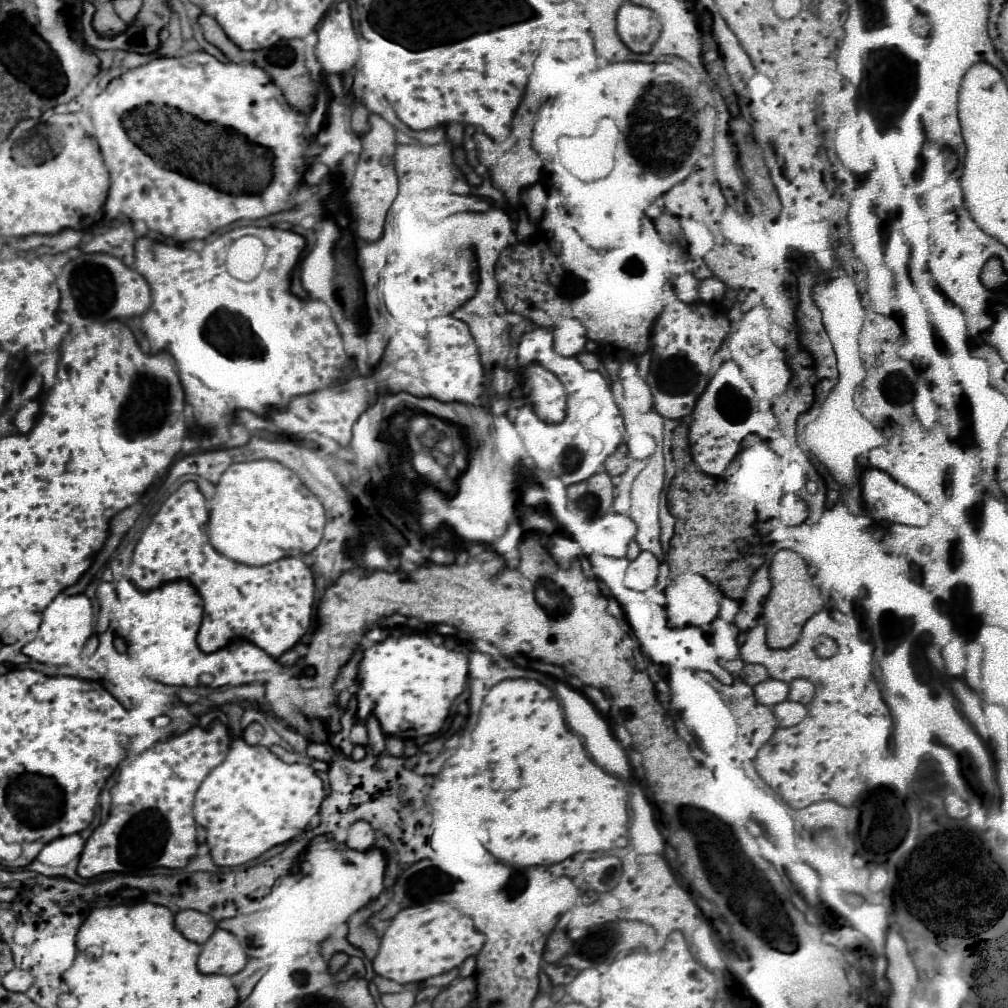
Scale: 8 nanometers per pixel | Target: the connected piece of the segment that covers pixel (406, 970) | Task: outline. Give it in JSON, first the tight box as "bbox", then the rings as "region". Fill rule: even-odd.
{"bbox":[372,901,486,983],"region":[[[430,901],[424,905],[406,907],[390,921],[372,965],[374,973],[396,983],[420,983],[428,977],[460,967],[466,957],[476,957],[484,943],[486,935],[474,927],[472,917],[448,901]]]}

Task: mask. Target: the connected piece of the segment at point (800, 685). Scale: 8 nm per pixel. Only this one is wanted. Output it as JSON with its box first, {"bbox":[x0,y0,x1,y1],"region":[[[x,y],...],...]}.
{"bbox":[788,679,814,705],"region":[[[794,679],[790,683],[790,695],[788,695],[790,701],[808,705],[812,701],[812,697],[814,697],[814,685],[808,679]]]}

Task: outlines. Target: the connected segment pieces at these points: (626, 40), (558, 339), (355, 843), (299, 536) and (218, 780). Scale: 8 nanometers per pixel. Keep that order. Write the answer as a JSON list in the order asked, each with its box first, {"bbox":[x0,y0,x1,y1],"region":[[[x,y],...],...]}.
[{"bbox":[616,3,662,53],"region":[[[634,3],[622,5],[616,25],[622,43],[634,53],[648,53],[662,31],[658,15],[652,9]]]},{"bbox":[550,319,586,357],"region":[[[560,319],[550,329],[554,335],[554,351],[562,357],[576,357],[584,351],[586,329],[578,319]]]},{"bbox":[344,821,374,851],"region":[[[358,821],[348,829],[348,837],[344,841],[348,849],[368,851],[374,847],[374,829],[366,821]]]},{"bbox":[208,461,326,565],"region":[[[246,461],[230,465],[216,485],[216,493],[210,499],[210,527],[208,537],[212,547],[224,557],[244,565],[268,565],[282,557],[300,557],[318,547],[322,529],[326,523],[324,507],[314,493],[310,493],[298,475],[282,467],[276,461]]]},{"bbox":[194,739,324,867],"region":[[[236,739],[226,755],[226,759],[202,781],[194,799],[194,819],[206,829],[206,843],[210,855],[218,867],[244,865],[264,851],[282,845],[298,835],[310,819],[318,813],[324,799],[324,787],[320,777],[308,777],[308,765],[304,763],[284,763],[268,747],[252,747],[242,739]]]}]

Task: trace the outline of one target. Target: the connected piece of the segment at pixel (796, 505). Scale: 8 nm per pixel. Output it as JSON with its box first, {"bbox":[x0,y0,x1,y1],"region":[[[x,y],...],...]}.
{"bbox":[780,495,808,525],"region":[[[784,495],[782,503],[780,503],[780,519],[786,523],[786,525],[800,525],[806,521],[808,517],[808,507],[806,503],[798,497],[798,495]]]}

